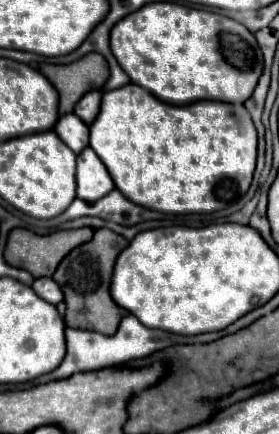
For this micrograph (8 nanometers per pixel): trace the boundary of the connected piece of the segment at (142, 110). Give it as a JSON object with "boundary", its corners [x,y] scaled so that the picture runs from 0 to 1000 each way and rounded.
{"boundary":[[[495,194],[373,212],[358,263],[323,290],[323,336],[380,378],[416,433],[473,465],[566,488],[774,488],[860,461],[896,424],[918,387],[925,313],[910,281],[860,235],[717,230],[631,244],[566,230]]]}

